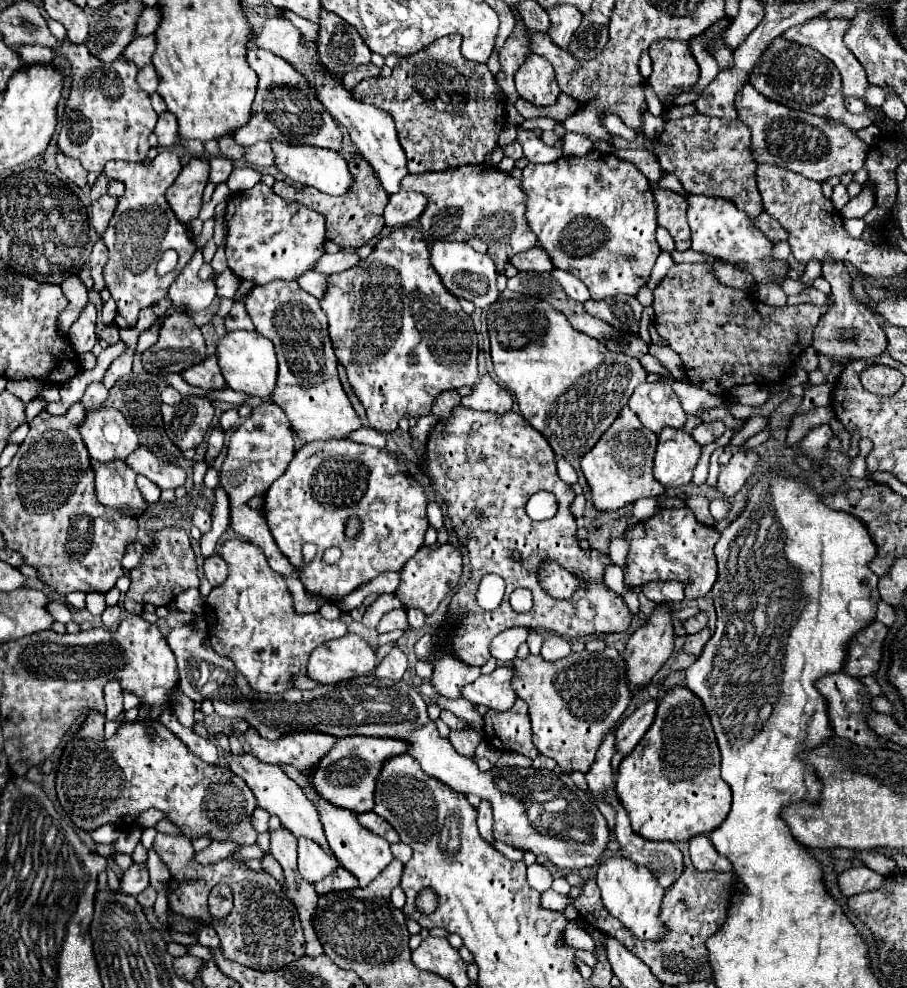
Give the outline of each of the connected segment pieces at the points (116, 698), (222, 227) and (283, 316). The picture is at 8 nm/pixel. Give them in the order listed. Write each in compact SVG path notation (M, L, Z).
M108 681L104 687L104 701L106 701L106 719L116 719L124 707L122 707L122 687L120 681Z
M216 217L216 223L214 223L214 243L216 247L222 247L226 241L226 223L222 217Z
M270 281L254 287L244 303L256 331L276 347L278 379L270 399L284 409L292 431L306 443L312 443L348 439L352 431L360 429L360 417L352 409L338 379L338 361L330 343L326 315L320 309L318 299L300 289L296 281Z

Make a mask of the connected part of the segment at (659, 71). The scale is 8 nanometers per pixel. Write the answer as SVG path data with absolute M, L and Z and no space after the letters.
M660 39L650 45L652 75L648 83L658 93L664 107L674 105L670 99L672 89L690 89L700 75L700 67L690 51L688 41Z

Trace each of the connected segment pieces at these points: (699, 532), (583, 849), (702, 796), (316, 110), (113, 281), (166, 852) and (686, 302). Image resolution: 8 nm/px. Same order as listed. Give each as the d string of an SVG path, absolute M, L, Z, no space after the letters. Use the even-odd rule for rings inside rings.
M662 509L652 519L636 523L628 533L630 555L624 581L630 585L644 585L650 581L674 579L684 583L686 599L704 597L716 581L716 557L714 545L720 533L714 527L706 527L696 521L692 509Z
M202 617L194 621L194 625L182 625L180 629L172 629L168 635L168 645L172 653L178 659L178 673L180 673L180 689L196 703L202 703L204 699L210 699L214 705L214 711L226 719L250 719L250 725L268 741L282 739L290 733L298 731L316 731L316 733L326 733L334 737L348 737L348 735L366 735L366 737L392 737L392 739L402 739L406 741L408 755L412 755L424 773L430 777L436 777L438 781L446 783L454 791L460 793L474 793L480 799L486 799L492 805L494 811L494 837L510 847L522 849L522 851L532 851L534 855L546 855L556 867L564 871L574 871L574 869L586 869L592 867L600 861L602 853L606 851L606 845L610 841L610 829L602 813L598 811L596 805L592 805L586 797L584 791L580 791L570 777L564 777L562 773L554 773L548 769L522 769L522 767L502 767L502 769L490 769L490 771L480 771L478 765L474 763L472 757L464 757L456 753L456 749L450 745L448 739L438 735L438 729L434 721L430 721L426 713L426 703L422 695L404 679L400 681L390 681L390 679L378 679L374 675L366 677L354 677L346 683L336 683L334 687L330 685L318 685L310 691L300 691L300 689L286 689L284 693L270 695L270 693L254 693L246 679L238 675L236 665L220 657L212 645L210 645L210 635L208 635L208 625Z
M674 687L662 699L658 699L658 703L660 705L652 727L634 747L634 751L620 763L614 789L638 835L650 841L678 843L688 841L700 833L714 831L730 811L732 791L728 783L720 779L720 749L702 701L686 687Z
M250 49L248 63L258 75L258 91L252 105L252 117L246 125L234 131L234 141L240 145L254 145L258 141L286 139L286 143L306 143L326 149L342 149L342 133L336 121L324 111L322 103L308 89L308 81L302 73L290 67L282 57L264 51Z
M162 151L150 165L142 163L128 163L128 161L110 161L104 169L106 175L112 179L120 179L126 185L124 195L118 199L116 211L102 233L104 243L108 245L110 259L104 267L104 283L110 291L112 299L116 301L118 313L130 323L130 327L136 325L138 313L146 307L152 307L162 297L168 295L170 283L176 279L176 275L182 271L182 267L190 261L194 255L194 241L190 239L190 231L184 223L180 223L170 209L168 201L164 199L166 189L176 181L178 173L182 171L180 157ZM166 249L174 249L178 253L178 265L160 277L156 273L156 263L162 257Z
M158 833L156 841L154 841L154 851L158 853L158 857L162 859L162 863L168 867L170 871L170 881L168 881L168 907L174 913L180 913L188 919L200 919L202 923L208 923L208 905L206 905L206 895L210 893L210 889L218 883L226 883L232 893L234 893L234 909L230 911L230 915L226 915L224 919L216 919L210 923L210 927L214 927L214 931L220 937L222 943L222 951L226 951L226 959L232 959L236 963L242 963L244 967L250 969L258 969L258 971L274 971L274 969L282 969L284 965L300 959L304 955L304 933L302 933L302 925L300 925L300 917L296 911L296 905L284 895L282 885L270 875L270 873L256 873L252 869L248 869L242 863L236 863L234 859L222 859L218 863L210 863L210 865L200 865L194 859L194 847L192 841L188 837L174 837L174 835L166 835L166 833Z
M702 263L702 265L684 265L684 267L690 267L690 269L688 269L688 271L686 271L686 269L684 269L684 271L672 269L672 271L664 277L664 281L656 287L656 291L654 291L654 305L652 305L652 307L654 307L654 313L656 313L656 315L654 315L654 325L656 325L658 333L660 333L660 337L666 339L668 345L680 355L680 359L682 359L682 363L684 363L684 369L686 369L686 375L688 375L688 381L690 381L692 385L698 385L698 387L702 387L702 389L708 389L708 391L714 393L714 395L726 395L728 389L732 389L732 387L736 387L736 385L744 385L744 383L750 385L750 383L776 383L776 381L780 381L780 379L788 373L788 367L792 367L794 361L800 357L800 353L802 353L804 349L808 349L808 343L812 343L812 331L814 331L818 319L826 313L826 307L830 307L830 303L824 305L824 307L808 305L808 303L796 305L796 307L790 307L790 305L786 305L786 307L770 307L770 305L766 305L766 303L756 301L756 299L754 299L752 295L748 295L746 291L730 289L730 287L720 285L720 283L714 279L710 267L706 267L704 263Z

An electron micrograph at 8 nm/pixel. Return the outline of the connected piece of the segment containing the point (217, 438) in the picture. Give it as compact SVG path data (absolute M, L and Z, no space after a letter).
M218 421L218 423L214 425L210 437L208 437L208 453L206 453L206 459L208 459L208 461L216 459L218 453L222 451L222 447L224 447L224 431L222 431L222 425L220 425L220 421Z

